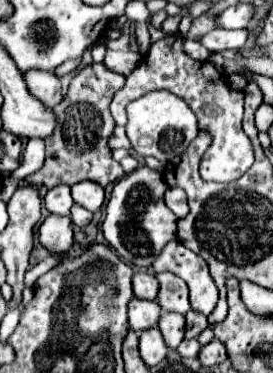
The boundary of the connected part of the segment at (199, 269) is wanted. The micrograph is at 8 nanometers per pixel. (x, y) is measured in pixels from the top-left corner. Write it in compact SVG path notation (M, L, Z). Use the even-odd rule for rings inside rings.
M170 241L160 257L154 261L154 269L170 271L186 281L190 289L190 305L194 311L210 315L218 301L218 289L208 273L208 263L204 263L196 253L184 249L180 241Z

